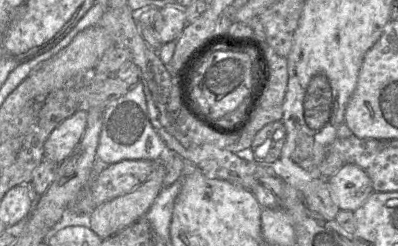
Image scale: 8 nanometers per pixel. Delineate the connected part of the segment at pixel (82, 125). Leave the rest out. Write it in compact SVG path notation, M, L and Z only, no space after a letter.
M79 108L60 123L44 144L44 158L61 163L80 142L87 127L87 108Z

